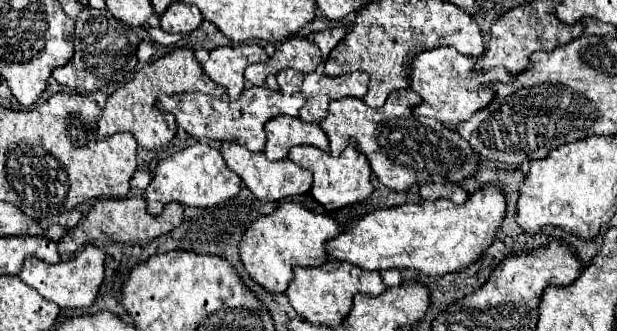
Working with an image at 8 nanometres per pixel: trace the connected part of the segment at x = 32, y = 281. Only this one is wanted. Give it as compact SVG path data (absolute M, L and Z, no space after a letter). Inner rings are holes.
M87 246L81 254L69 260L61 260L59 264L47 264L39 258L27 258L23 262L19 278L27 286L35 288L43 298L55 302L61 308L85 308L93 304L99 286L103 282L103 260L105 260L105 252L97 246Z

